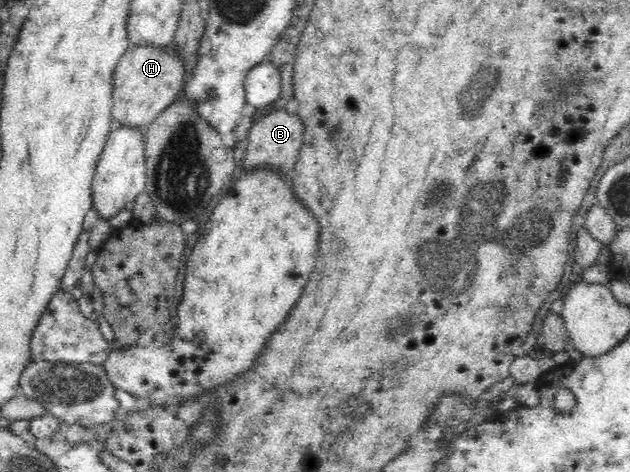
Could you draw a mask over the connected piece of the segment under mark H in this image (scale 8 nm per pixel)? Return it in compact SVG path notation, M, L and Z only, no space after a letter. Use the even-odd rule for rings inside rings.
M174 43L160 46L134 44L120 57L114 72L113 123L148 129L159 114L176 102L187 71Z

